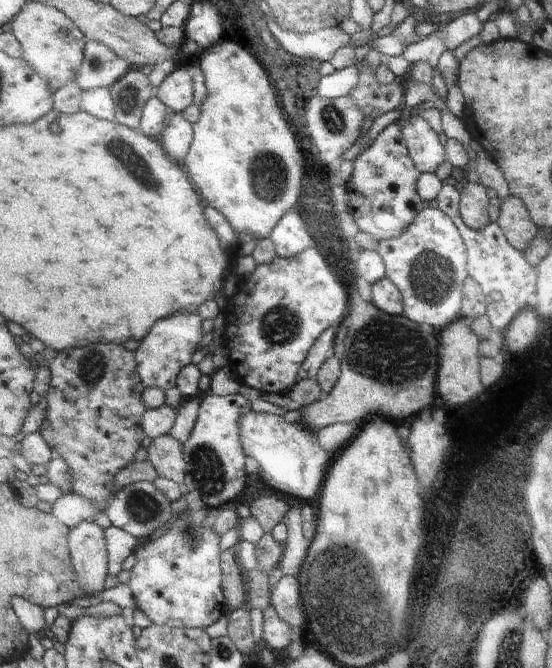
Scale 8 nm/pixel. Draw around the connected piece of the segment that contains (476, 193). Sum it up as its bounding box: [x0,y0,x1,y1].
[460,175,491,230]

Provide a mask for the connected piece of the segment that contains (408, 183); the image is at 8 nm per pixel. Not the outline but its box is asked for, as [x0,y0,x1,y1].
[344,120,429,243]

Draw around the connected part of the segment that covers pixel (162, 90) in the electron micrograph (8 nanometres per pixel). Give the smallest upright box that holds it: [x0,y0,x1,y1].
[155,67,193,113]

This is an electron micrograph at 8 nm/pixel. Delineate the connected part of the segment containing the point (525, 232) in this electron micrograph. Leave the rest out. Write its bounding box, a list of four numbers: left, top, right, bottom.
[497,194,536,253]

